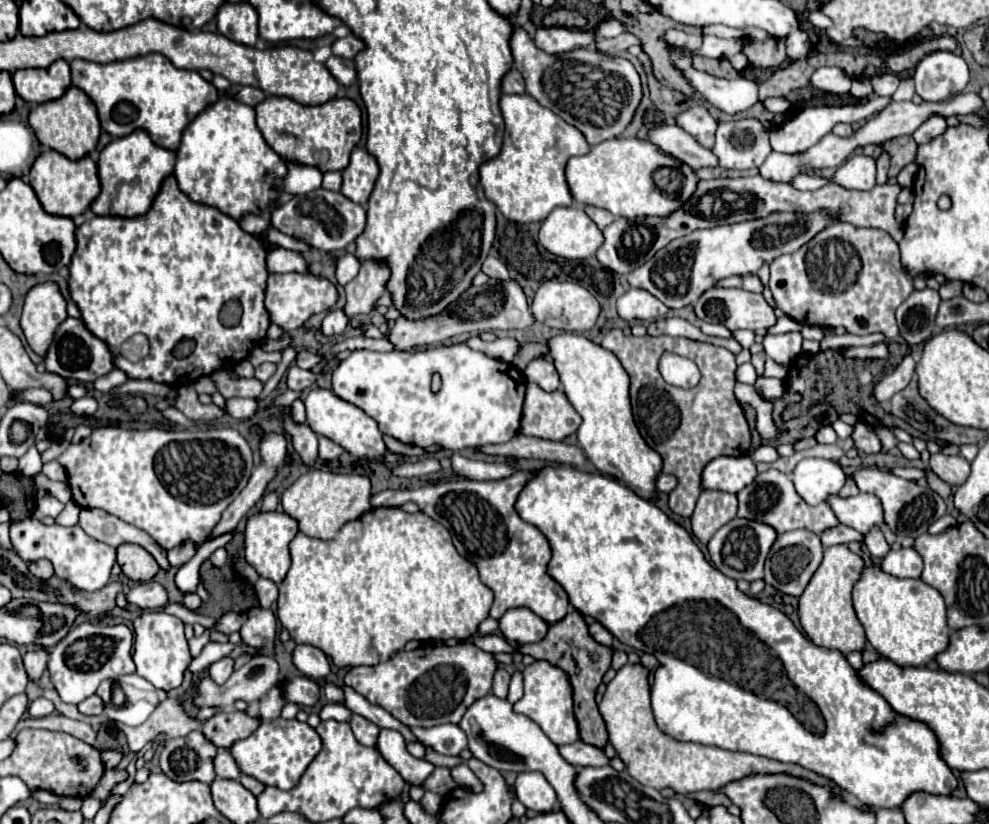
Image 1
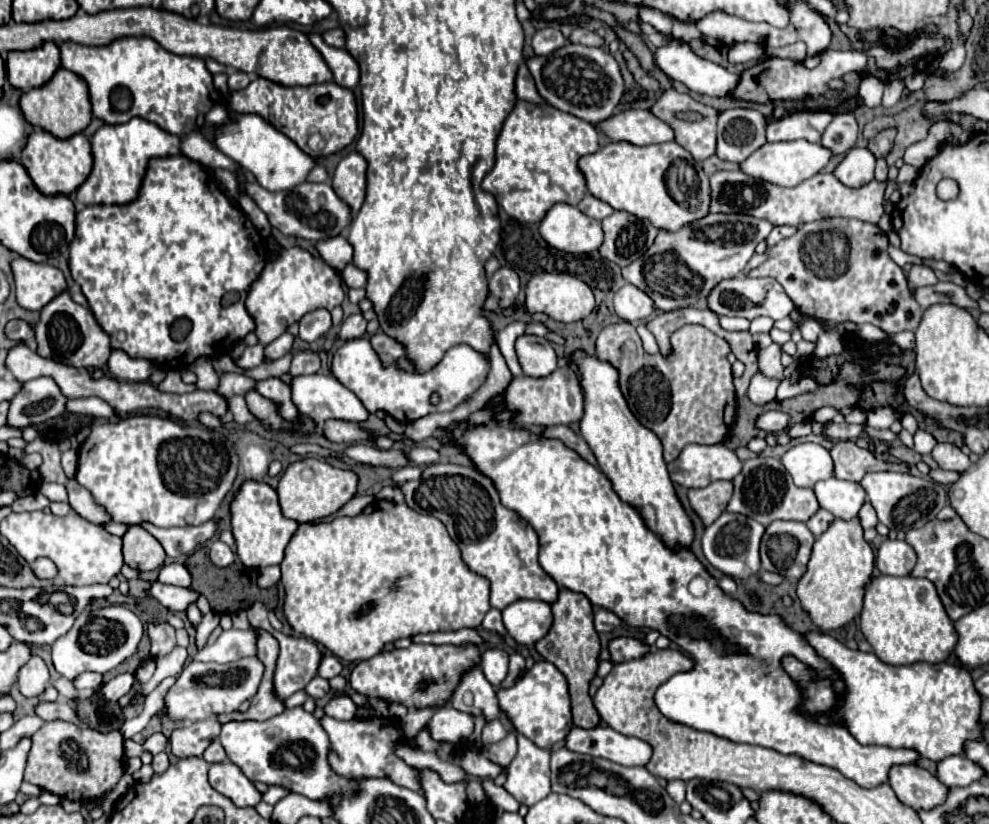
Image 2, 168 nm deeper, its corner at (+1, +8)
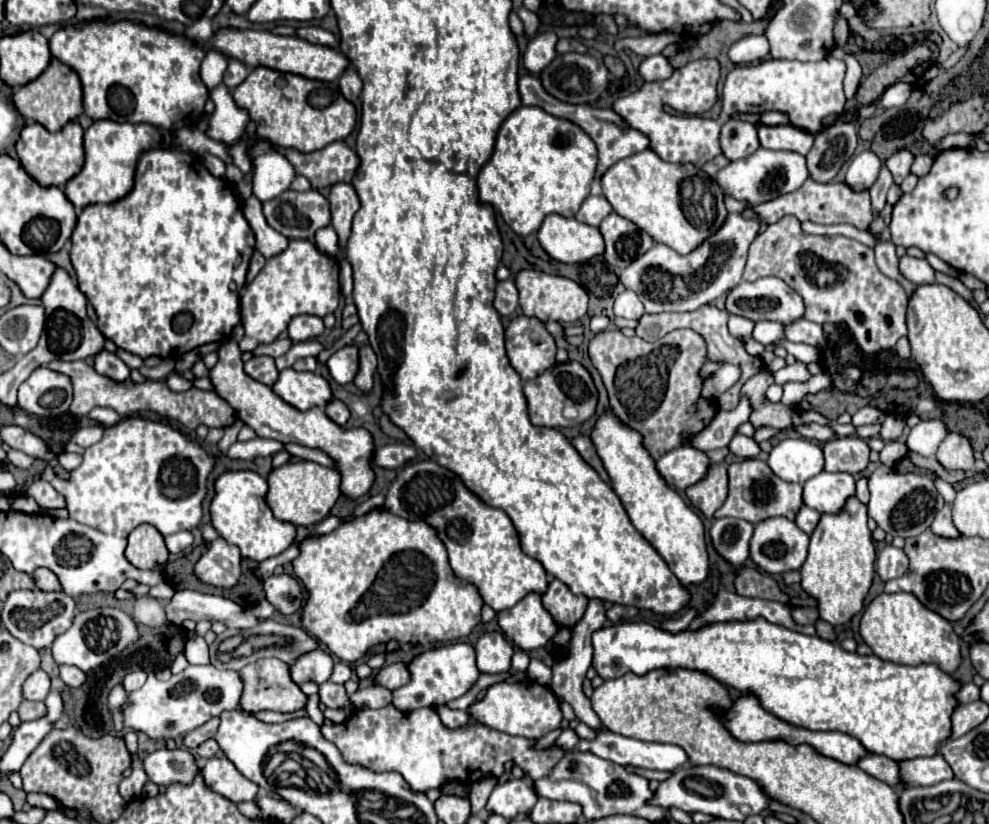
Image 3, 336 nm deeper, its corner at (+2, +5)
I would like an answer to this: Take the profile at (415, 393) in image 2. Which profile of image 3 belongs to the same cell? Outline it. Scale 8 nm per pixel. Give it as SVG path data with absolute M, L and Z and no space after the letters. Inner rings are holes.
M354 344L340 348L338 352L334 352L330 356L330 360L326 362L330 376L338 382L338 384L350 384L356 378L356 370L360 366L360 356L358 356L358 348Z

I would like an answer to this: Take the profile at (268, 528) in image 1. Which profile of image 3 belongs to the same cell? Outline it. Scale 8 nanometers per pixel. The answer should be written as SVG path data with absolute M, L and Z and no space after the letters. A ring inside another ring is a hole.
M252 470L226 472L216 480L216 496L210 504L212 524L218 534L228 542L240 548L242 558L262 562L272 556L282 554L296 538L296 526L290 522L276 520L266 502L268 482Z

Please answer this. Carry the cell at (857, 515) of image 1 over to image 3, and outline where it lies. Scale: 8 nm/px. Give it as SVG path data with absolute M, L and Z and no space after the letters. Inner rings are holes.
M820 472L804 484L804 504L820 514L840 514L852 496L856 496L856 478L844 472Z

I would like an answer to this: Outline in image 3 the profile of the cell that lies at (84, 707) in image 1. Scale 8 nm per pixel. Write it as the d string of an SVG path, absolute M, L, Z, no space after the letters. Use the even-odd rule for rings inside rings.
M138 670L138 672L126 674L126 678L122 680L122 686L124 686L126 692L132 692L132 690L138 690L144 682L146 682L146 672L144 670Z

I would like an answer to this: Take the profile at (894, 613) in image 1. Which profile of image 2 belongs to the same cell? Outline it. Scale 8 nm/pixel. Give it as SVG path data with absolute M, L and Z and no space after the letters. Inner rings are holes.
M881 575L871 579L865 591L859 627L871 643L875 655L889 665L911 665L917 661L941 663L957 645L957 631L945 613L933 583L927 579L913 579L911 575Z

